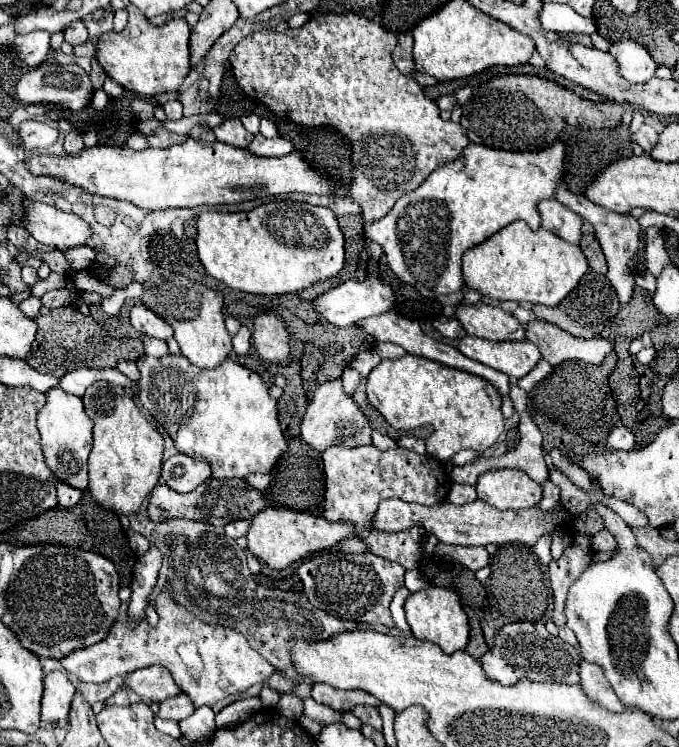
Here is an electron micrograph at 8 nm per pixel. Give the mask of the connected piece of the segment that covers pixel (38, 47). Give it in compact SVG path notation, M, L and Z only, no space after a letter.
M36 30L36 32L24 34L24 36L16 36L14 48L18 50L20 60L26 66L36 68L44 62L46 54L50 50L50 34L44 30Z

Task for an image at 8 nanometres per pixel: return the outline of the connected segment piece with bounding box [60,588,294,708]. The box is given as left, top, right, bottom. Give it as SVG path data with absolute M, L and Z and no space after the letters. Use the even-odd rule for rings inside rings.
M168 588L160 590L154 606L160 618L156 626L150 626L148 620L140 620L136 624L130 624L128 618L116 620L110 634L102 642L70 652L64 660L60 660L66 672L74 674L82 682L98 684L98 674L124 676L128 672L160 664L170 670L174 684L192 700L196 708L204 704L212 706L218 700L238 694L258 682L268 682L268 686L276 692L290 694L294 682L278 676L240 632L220 624L200 622L182 604L174 602Z

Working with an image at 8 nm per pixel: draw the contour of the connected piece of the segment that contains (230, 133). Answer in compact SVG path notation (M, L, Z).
M230 118L226 122L222 122L220 126L214 128L214 134L220 142L236 146L236 148L248 148L248 144L252 142L252 134L242 126L242 122L238 118Z

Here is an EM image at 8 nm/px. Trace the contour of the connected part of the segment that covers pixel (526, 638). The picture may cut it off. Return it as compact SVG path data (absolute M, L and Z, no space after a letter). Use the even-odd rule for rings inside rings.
M514 622L496 632L494 646L482 656L484 670L500 684L514 684L520 678L534 682L562 682L580 684L578 650L558 636L552 636L542 622Z

